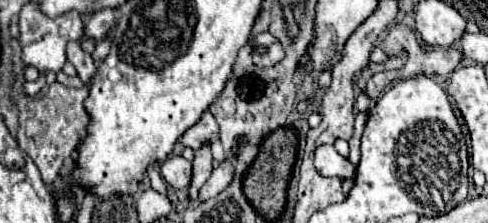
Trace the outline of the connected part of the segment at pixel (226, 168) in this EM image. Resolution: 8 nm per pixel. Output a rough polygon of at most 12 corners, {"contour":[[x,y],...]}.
{"contour":[[236,160],[220,162],[208,182],[198,200],[206,202],[230,184]]}

